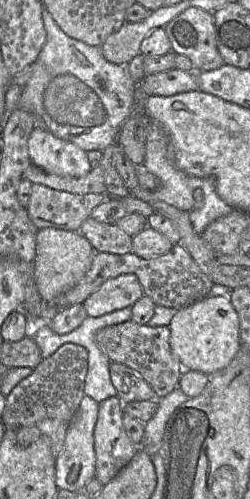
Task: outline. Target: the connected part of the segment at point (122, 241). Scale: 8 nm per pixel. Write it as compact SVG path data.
M88 217L79 232L90 242L96 252L131 253L132 237L116 224L106 224Z

